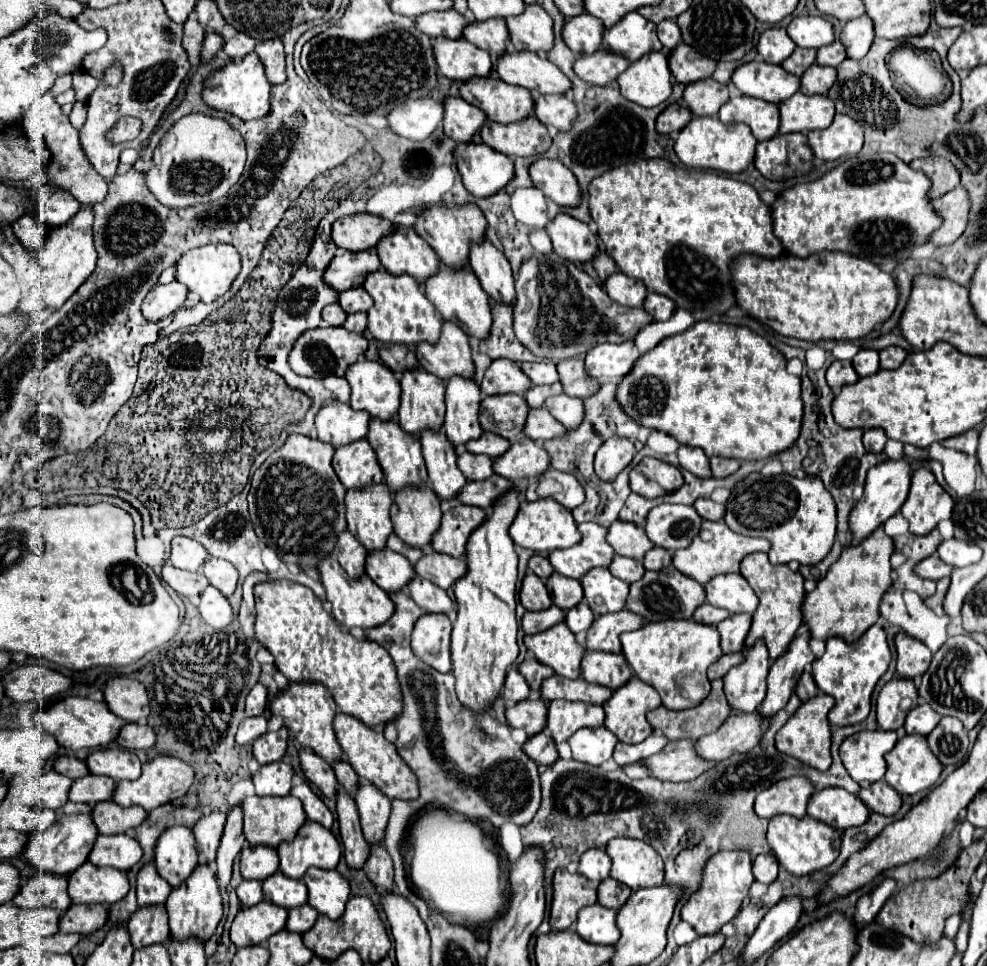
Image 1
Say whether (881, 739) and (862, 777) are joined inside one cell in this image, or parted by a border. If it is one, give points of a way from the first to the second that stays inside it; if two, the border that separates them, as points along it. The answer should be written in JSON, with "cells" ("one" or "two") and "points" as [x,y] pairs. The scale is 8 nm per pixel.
{"cells":"one","points":[[866,764]]}

